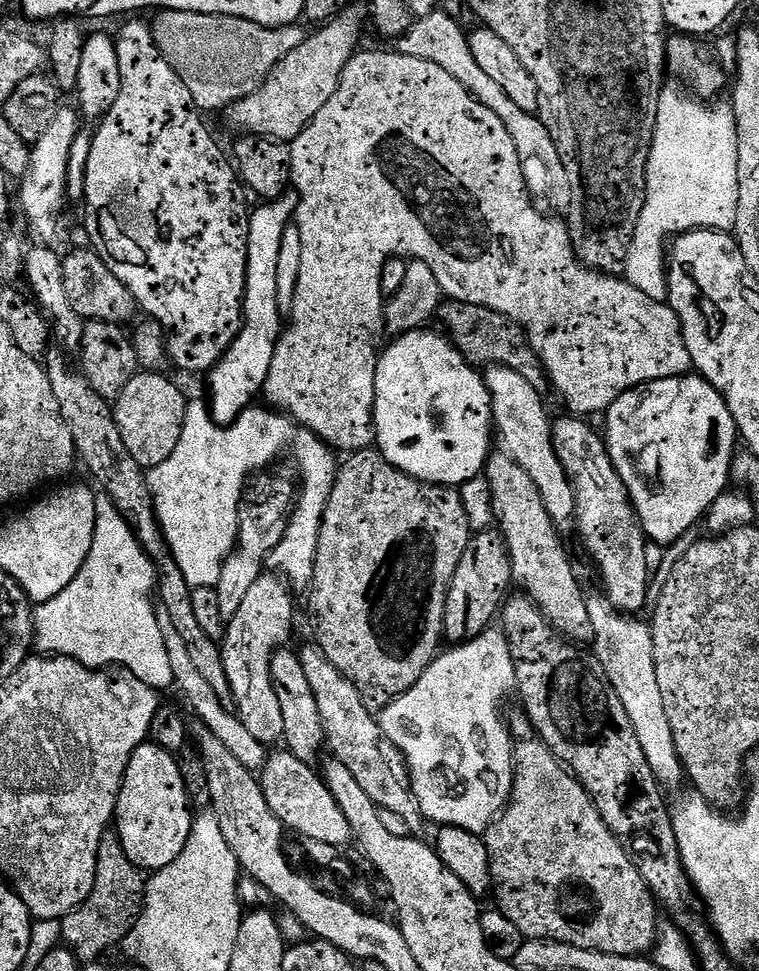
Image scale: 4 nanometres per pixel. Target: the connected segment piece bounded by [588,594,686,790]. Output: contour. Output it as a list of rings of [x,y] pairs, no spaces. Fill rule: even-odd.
[[[603,594],[588,596],[590,610],[590,624],[594,626],[594,654],[602,662],[602,670],[606,670],[606,678],[610,678],[610,686],[618,690],[618,698],[622,699],[622,706],[626,714],[630,715],[630,722],[634,725],[634,732],[638,734],[638,742],[645,751],[646,760],[654,771],[656,780],[668,790],[685,781],[684,765],[677,754],[673,730],[666,713],[662,690],[658,690],[658,670],[654,666],[654,638],[652,629],[632,614],[625,614],[609,602]]]

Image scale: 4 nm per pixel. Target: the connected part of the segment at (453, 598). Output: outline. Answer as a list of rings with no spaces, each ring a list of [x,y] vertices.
[[[480,530],[473,535],[466,546],[466,554],[462,554],[462,562],[458,562],[458,570],[454,570],[454,578],[450,582],[450,590],[446,594],[446,610],[444,611],[444,640],[449,645],[464,644],[468,640],[478,638],[483,632],[493,627],[492,619],[501,615],[504,601],[513,591],[512,559],[504,537],[496,530]]]

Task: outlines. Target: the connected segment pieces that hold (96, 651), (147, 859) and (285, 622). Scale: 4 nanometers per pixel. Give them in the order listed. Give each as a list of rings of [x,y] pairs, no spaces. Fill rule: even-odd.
[[[107,496],[96,497],[94,542],[82,570],[54,598],[34,612],[34,644],[41,653],[71,656],[88,668],[107,669],[107,664],[129,668],[139,683],[152,684],[152,664],[167,666],[166,642],[156,617],[156,566],[136,540],[124,515]]]
[[[151,742],[140,744],[126,766],[114,817],[114,831],[120,835],[122,850],[126,850],[126,858],[130,858],[130,862],[134,862],[140,869],[149,873],[170,866],[170,862],[174,862],[174,858],[182,854],[190,838],[193,819],[194,805],[189,800],[188,791],[182,782],[179,759],[173,753],[162,750]]]
[[[283,575],[260,576],[258,582],[250,586],[238,614],[227,621],[222,641],[226,678],[230,678],[230,690],[236,703],[234,712],[242,725],[250,730],[251,737],[267,746],[279,745],[284,738],[282,710],[274,694],[270,664],[273,654],[285,647],[292,636],[291,591],[293,589]]]

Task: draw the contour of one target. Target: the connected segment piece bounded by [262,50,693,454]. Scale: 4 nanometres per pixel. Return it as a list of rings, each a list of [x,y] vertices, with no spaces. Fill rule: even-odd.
[[[397,50],[391,52],[364,52],[357,51],[356,55],[350,58],[350,62],[346,66],[346,70],[342,70],[342,78],[338,82],[338,90],[334,90],[334,98],[330,98],[330,102],[326,102],[326,106],[322,106],[322,110],[318,110],[318,114],[314,114],[314,118],[306,126],[306,130],[302,130],[302,134],[298,134],[296,140],[291,141],[292,150],[292,183],[291,187],[300,196],[300,204],[294,217],[295,227],[299,228],[302,234],[302,270],[298,272],[298,290],[294,290],[294,306],[290,313],[290,319],[287,321],[286,327],[283,329],[283,335],[279,339],[276,346],[276,353],[273,356],[273,362],[270,365],[269,377],[266,378],[263,388],[263,399],[273,409],[279,410],[292,417],[301,428],[308,428],[319,440],[323,440],[329,448],[340,454],[351,454],[362,450],[363,448],[373,447],[376,439],[376,362],[378,359],[378,349],[381,347],[380,335],[385,335],[386,325],[384,323],[384,309],[386,307],[386,292],[380,289],[380,279],[384,276],[384,267],[388,264],[388,256],[408,256],[409,261],[420,260],[426,266],[430,266],[430,270],[434,270],[434,276],[438,278],[438,286],[444,291],[445,297],[449,300],[457,300],[458,302],[470,302],[478,306],[486,306],[490,310],[498,310],[498,314],[506,314],[506,318],[510,318],[514,322],[518,322],[524,327],[524,332],[528,336],[529,342],[533,349],[540,356],[541,364],[547,372],[551,387],[560,391],[562,399],[568,403],[567,411],[581,418],[592,418],[595,412],[600,414],[607,413],[609,406],[618,398],[622,398],[622,394],[626,394],[632,388],[636,388],[639,384],[648,384],[651,380],[665,380],[666,378],[674,378],[675,376],[687,376],[693,371],[692,359],[690,358],[690,350],[684,341],[684,332],[680,328],[680,319],[678,314],[673,310],[671,304],[663,300],[655,300],[647,294],[642,294],[642,290],[638,290],[626,278],[617,278],[615,275],[598,272],[595,268],[588,268],[583,262],[576,257],[576,247],[572,244],[572,234],[567,223],[564,224],[563,219],[551,220],[548,216],[543,216],[534,203],[533,197],[529,195],[527,182],[524,180],[524,168],[521,164],[521,158],[518,150],[515,149],[515,142],[511,138],[510,133],[506,130],[506,126],[502,124],[502,118],[494,114],[494,111],[488,110],[482,102],[476,100],[468,92],[466,87],[462,86],[462,82],[452,78],[446,70],[440,66],[434,65],[431,61],[423,61],[416,57],[406,57]]]

